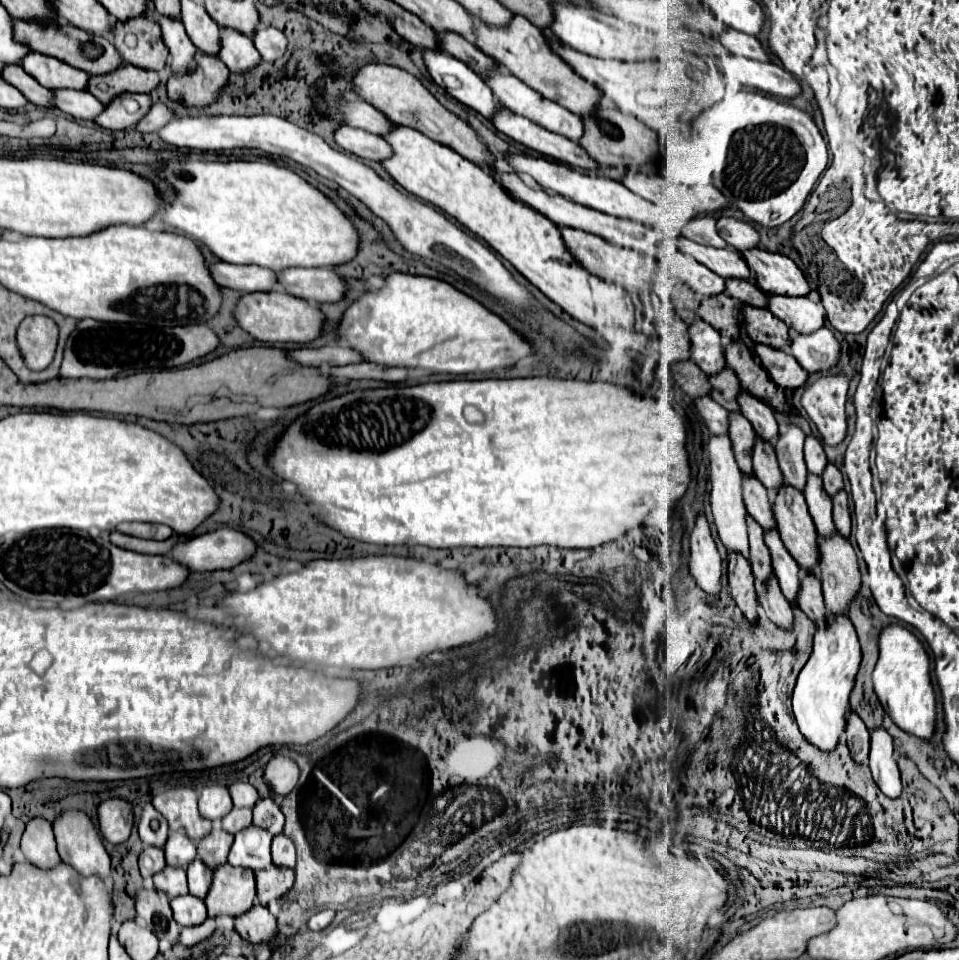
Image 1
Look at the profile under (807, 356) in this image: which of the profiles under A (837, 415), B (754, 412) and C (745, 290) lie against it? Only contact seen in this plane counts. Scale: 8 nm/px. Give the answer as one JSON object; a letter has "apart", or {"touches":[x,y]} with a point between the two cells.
{"A":{"touches":[820,372]},"B":"apart","C":"apart"}

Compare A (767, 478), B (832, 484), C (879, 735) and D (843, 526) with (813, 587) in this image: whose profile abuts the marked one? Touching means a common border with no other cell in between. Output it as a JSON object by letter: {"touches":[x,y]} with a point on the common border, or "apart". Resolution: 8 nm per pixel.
{"A":"apart","B":"apart","C":"apart","D":"apart"}

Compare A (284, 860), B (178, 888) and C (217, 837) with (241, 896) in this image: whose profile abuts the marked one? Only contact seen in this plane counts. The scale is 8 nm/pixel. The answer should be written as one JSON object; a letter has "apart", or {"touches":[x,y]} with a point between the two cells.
{"A":"apart","B":"apart","C":{"touches":[218,864]}}

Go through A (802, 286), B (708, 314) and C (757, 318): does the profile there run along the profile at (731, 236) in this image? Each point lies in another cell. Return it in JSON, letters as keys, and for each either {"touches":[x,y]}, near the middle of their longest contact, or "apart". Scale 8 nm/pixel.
{"A":{"touches":[749,248]},"B":"apart","C":"apart"}

